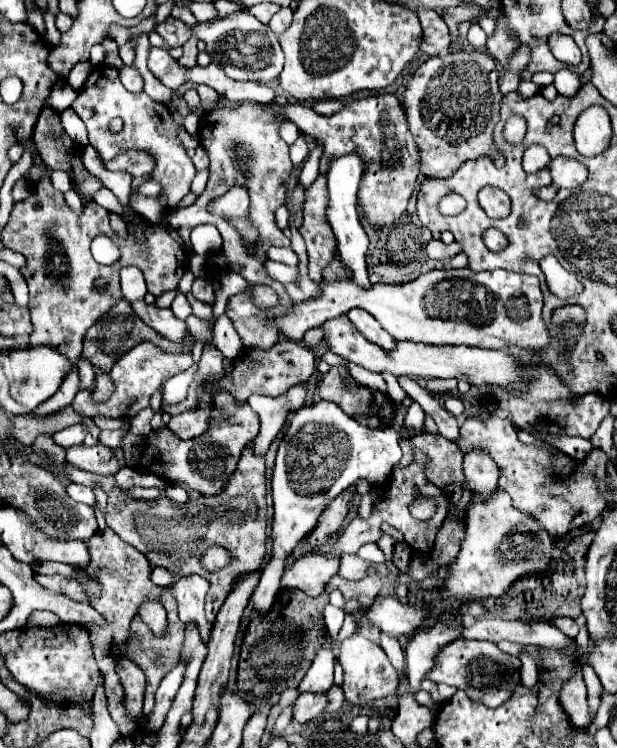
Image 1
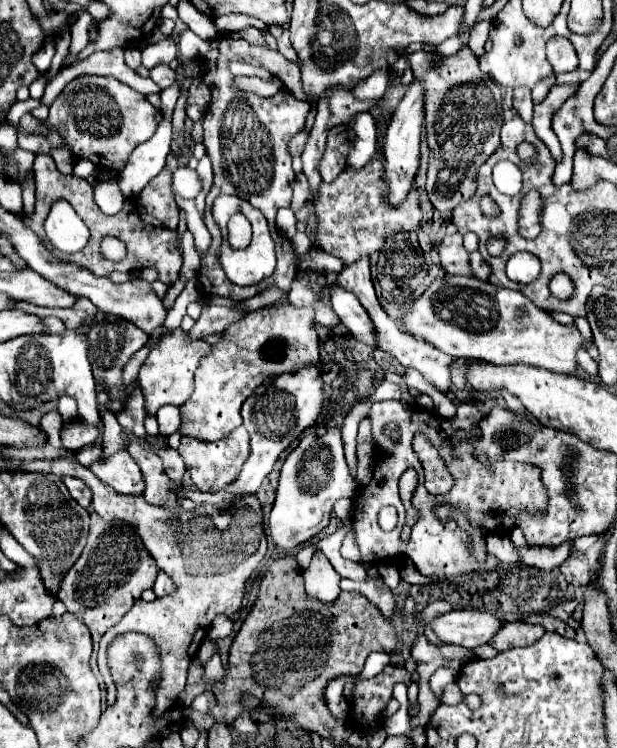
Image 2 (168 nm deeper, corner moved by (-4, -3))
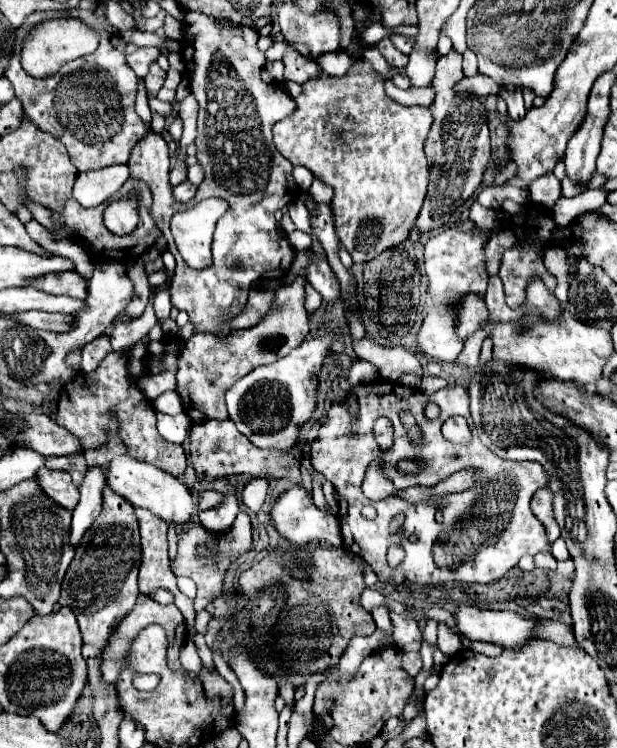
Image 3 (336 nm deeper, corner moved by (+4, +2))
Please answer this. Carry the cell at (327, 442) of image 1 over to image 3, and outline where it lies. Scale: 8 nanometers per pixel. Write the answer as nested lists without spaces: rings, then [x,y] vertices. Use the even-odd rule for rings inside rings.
[[[293,486],[291,490],[287,490],[285,494],[279,496],[279,500],[271,506],[269,510],[271,520],[275,522],[275,528],[281,536],[285,536],[293,546],[305,548],[309,546],[313,540],[323,540],[335,548],[341,546],[341,528],[337,518],[329,518],[327,514],[323,514],[315,504],[313,498],[307,494],[307,490],[303,490],[301,486]]]

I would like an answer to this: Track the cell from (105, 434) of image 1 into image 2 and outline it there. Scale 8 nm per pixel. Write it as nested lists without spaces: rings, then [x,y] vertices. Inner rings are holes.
[[[91,443],[87,445],[85,449],[79,449],[77,451],[77,461],[83,465],[83,467],[89,467],[95,459],[99,459],[103,453],[103,443]]]

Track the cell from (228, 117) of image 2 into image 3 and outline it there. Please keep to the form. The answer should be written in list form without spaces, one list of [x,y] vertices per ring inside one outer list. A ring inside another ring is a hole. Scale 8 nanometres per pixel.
[[[183,10],[183,22],[187,26],[185,44],[189,46],[183,48],[183,60],[185,66],[189,66],[187,70],[191,94],[197,98],[199,104],[195,144],[197,160],[205,168],[205,180],[187,204],[175,202],[175,208],[171,208],[173,187],[169,182],[169,150],[162,135],[157,134],[157,168],[161,168],[163,176],[167,176],[169,194],[157,196],[153,204],[153,218],[165,236],[168,251],[177,260],[177,270],[169,288],[171,304],[177,310],[185,310],[189,314],[195,332],[213,332],[215,336],[227,336],[231,330],[225,328],[225,324],[229,324],[233,316],[243,312],[251,282],[279,280],[289,272],[293,262],[295,252],[287,238],[283,238],[283,234],[277,232],[277,220],[273,218],[273,212],[287,206],[297,196],[299,188],[291,176],[293,164],[287,158],[283,158],[273,146],[271,128],[275,122],[283,120],[295,110],[295,102],[283,90],[283,86],[261,80],[265,56],[257,48],[259,34],[255,30],[243,26],[221,26],[213,16],[193,10]],[[211,196],[221,198],[229,204],[227,216],[233,216],[233,224],[223,224],[223,228],[217,228],[215,240],[219,238],[223,240],[223,244],[221,248],[217,248],[215,242],[211,268],[193,270],[185,264],[173,242],[169,220],[175,212],[191,208]],[[237,216],[239,224],[235,222]]]

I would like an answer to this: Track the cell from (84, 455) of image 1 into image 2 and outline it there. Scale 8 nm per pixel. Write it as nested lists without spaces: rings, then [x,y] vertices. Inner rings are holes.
[[[121,449],[113,457],[101,457],[89,467],[103,483],[111,485],[117,493],[143,493],[145,483],[139,465],[133,457]]]

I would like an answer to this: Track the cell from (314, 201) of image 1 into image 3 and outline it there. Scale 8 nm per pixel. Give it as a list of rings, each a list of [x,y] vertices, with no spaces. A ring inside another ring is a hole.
[[[357,60],[341,78],[321,72],[303,84],[301,96],[295,96],[295,112],[273,126],[275,148],[293,164],[311,168],[311,172],[335,192],[331,210],[341,244],[353,256],[353,262],[369,262],[381,252],[407,240],[415,218],[425,200],[429,184],[429,164],[423,152],[425,138],[433,124],[429,108],[403,106],[385,92],[381,74],[367,60]]]

